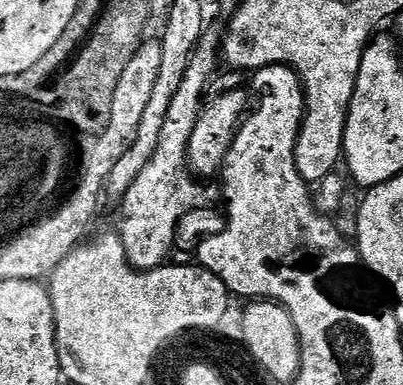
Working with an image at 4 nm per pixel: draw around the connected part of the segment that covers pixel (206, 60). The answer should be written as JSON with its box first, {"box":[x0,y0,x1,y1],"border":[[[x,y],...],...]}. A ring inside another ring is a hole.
{"box":[116,32,219,269],"border":[[[204,32],[197,49],[190,57],[180,89],[168,107],[155,153],[147,160],[147,165],[121,199],[122,222],[116,226],[116,232],[122,240],[126,258],[136,269],[158,269],[167,264],[169,257],[166,256],[169,255],[170,248],[175,248],[175,235],[181,217],[199,204],[199,182],[187,169],[186,145],[207,96],[206,84],[214,73],[214,53],[216,57],[219,49],[219,34]]]}

